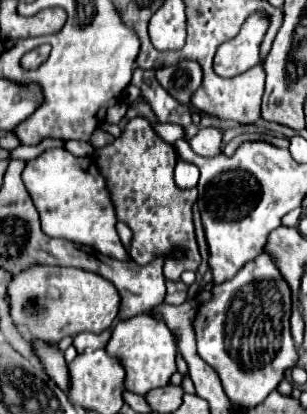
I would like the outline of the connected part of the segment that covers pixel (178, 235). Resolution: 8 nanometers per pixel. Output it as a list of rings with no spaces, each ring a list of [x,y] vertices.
[[[135,117],[123,129],[123,135],[111,145],[101,149],[101,175],[107,181],[117,219],[127,223],[133,231],[129,255],[135,263],[147,265],[157,255],[167,255],[171,245],[183,245],[187,249],[185,259],[177,261],[165,257],[163,275],[169,281],[179,281],[183,271],[197,271],[201,255],[195,241],[191,207],[197,201],[197,189],[179,189],[173,181],[173,167],[177,163],[177,151],[173,145],[157,137],[147,119]]]

